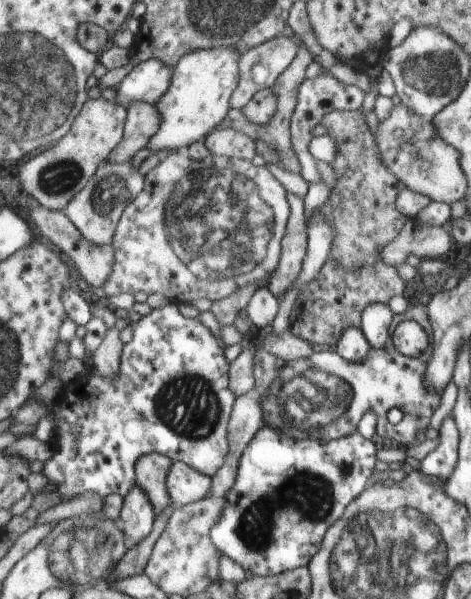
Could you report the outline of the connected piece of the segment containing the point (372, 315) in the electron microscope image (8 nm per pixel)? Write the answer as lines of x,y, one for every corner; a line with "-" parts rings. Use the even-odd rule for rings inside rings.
387,303
368,304
362,312
360,329
371,347
383,348
391,338
394,314

